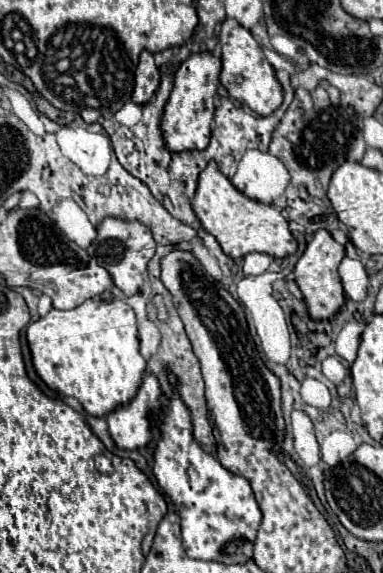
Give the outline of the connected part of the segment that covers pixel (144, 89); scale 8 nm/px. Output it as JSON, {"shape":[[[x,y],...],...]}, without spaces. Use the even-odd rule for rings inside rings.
{"shape":[[[142,51],[140,63],[134,73],[134,91],[132,91],[130,101],[138,103],[138,105],[146,105],[152,99],[152,95],[156,93],[158,81],[160,81],[160,73],[154,63],[154,57],[150,53]]]}

